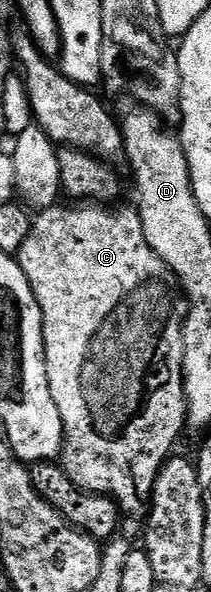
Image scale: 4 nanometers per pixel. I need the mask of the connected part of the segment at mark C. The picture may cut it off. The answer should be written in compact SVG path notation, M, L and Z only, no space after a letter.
M56 203L51 208L36 212L31 221L31 230L27 232L17 260L23 273L29 279L33 295L39 304L43 320L43 362L47 364L47 390L51 392L51 401L56 405L63 425L63 448L61 467L67 478L78 489L99 496L108 496L116 502L124 513L142 514L145 509L138 496L141 489L150 490L151 482L160 466L167 460L182 427L185 427L187 405L183 391L182 378L179 376L182 366L181 342L182 326L180 318L175 315L175 285L169 280L167 264L153 252L143 239L143 228L136 210L106 209L103 203Z

